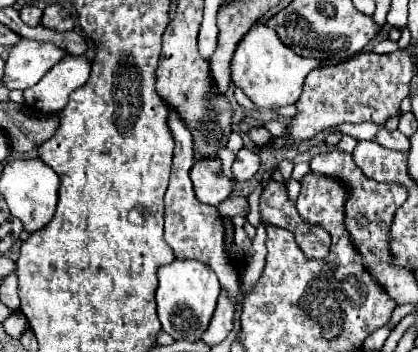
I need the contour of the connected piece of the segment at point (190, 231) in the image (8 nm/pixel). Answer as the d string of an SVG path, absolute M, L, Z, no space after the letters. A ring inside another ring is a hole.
M168 105L168 127L172 131L172 137L176 141L174 149L174 165L170 175L170 185L166 189L166 223L164 223L164 239L172 247L176 259L200 259L204 265L212 267L212 271L218 275L220 285L224 287L228 297L238 297L238 273L232 265L232 259L228 257L228 251L224 249L224 225L222 217L216 207L200 203L194 195L194 187L190 181L190 169L194 165L194 147L192 147L192 133L184 127L180 115L176 115L176 109Z

